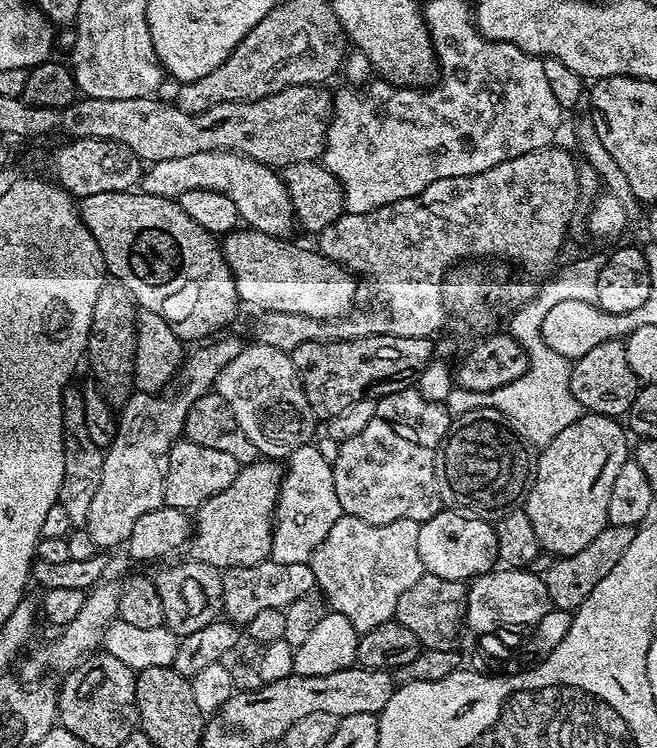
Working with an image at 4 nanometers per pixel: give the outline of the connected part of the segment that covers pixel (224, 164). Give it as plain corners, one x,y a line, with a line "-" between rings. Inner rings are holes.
203,151
187,157
148,164
143,169
138,188
146,194
177,200
189,190
216,190
233,201
241,221
256,232
289,239
293,235
293,228
296,228
293,203
290,202
283,177
267,164
239,152

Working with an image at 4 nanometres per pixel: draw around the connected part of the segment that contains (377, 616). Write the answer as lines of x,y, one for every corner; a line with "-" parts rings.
341,515
340,520
334,522
334,526
331,527
330,534
326,534
322,546
318,546
318,550
314,550
310,561
312,573
316,579
316,588
322,593
327,607
338,614
346,614
346,618
350,618
350,622
354,625
356,631
361,634
374,630
374,626
382,626
382,622
393,619
396,615
398,598
402,598
402,594
406,594
406,590
410,590
410,586
414,586
414,582
418,582
418,578
425,575
422,558
418,558
419,529
420,524
415,520
399,520
398,522
390,522
389,524
371,524
370,522
362,522
353,516

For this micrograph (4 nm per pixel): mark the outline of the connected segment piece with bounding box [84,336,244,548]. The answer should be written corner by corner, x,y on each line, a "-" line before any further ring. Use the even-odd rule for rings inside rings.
236,336
221,338
215,339
216,342
203,343
187,353
169,392
133,391
131,398
120,409
117,432
113,442
105,449
102,481
90,502
84,525
98,548
123,545
143,514
163,507
169,450
183,435
185,420
194,402
211,393
222,370
244,347
244,342

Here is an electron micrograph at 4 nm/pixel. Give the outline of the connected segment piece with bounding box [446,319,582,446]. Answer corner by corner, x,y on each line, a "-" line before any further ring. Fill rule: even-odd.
509,319
506,324
507,331
526,350
528,355
528,369
520,378
514,378
506,386
498,386
498,390
489,392
475,392
454,386
450,390
446,407
449,413
459,414
463,411
478,410
479,408
493,408
505,416
509,424
524,437
529,445
543,446
549,444
570,422
574,422
582,415
578,398
570,390
570,374
572,364
570,360
556,353
543,340
542,324
536,328
528,328
524,320
-
539,332
539,336
536,336

